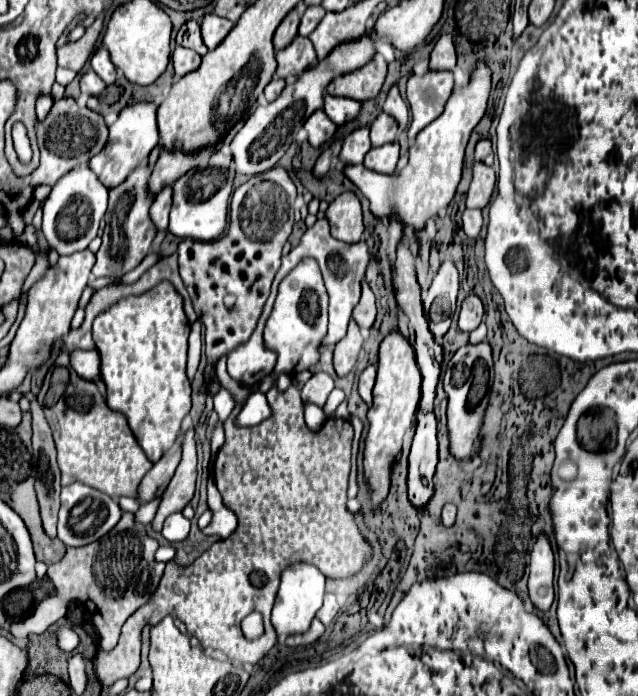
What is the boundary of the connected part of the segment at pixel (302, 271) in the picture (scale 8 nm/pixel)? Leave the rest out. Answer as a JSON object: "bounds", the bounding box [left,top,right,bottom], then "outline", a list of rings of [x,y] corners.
{"bounds":[258,260,328,394],"outline":[[[304,260],[282,280],[272,316],[268,318],[268,324],[264,328],[264,346],[272,350],[278,358],[274,370],[260,380],[258,390],[266,394],[276,384],[276,378],[280,374],[294,376],[298,372],[312,370],[320,362],[320,348],[326,336],[326,326],[328,326],[328,294],[322,276],[314,260]]]}

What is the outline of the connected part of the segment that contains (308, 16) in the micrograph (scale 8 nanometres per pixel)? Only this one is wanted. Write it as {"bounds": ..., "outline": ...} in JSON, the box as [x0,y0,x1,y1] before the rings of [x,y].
{"bounds":[298,6,324,36],"outline":[[[312,6],[312,8],[306,8],[306,12],[302,14],[302,22],[300,22],[300,28],[298,28],[298,34],[300,36],[308,36],[316,26],[318,22],[324,18],[324,8],[322,6]]]}

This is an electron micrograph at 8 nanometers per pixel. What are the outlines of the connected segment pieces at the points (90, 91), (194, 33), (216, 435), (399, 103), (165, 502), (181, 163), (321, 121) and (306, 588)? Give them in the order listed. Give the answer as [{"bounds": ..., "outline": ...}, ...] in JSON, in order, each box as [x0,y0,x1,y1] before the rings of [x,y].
[{"bounds":[80,70,106,96],"outline":[[[86,70],[86,74],[80,78],[80,90],[86,96],[100,96],[106,90],[106,84],[94,70]]]},{"bounds":[176,20,208,56],"outline":[[[188,20],[188,22],[180,28],[180,32],[178,32],[178,36],[176,36],[176,42],[178,42],[180,46],[184,46],[184,48],[192,48],[192,50],[198,52],[200,56],[204,56],[204,54],[208,52],[208,48],[206,48],[204,42],[202,42],[202,36],[200,36],[200,24],[198,24],[196,20]]]},{"bounds":[210,427,225,462],"outline":[[[216,427],[212,432],[212,438],[210,442],[211,449],[211,462],[216,457],[216,454],[219,452],[220,448],[225,442],[225,431],[223,427]]]},{"bounds":[384,86,408,130],"outline":[[[396,86],[388,92],[384,110],[386,110],[388,116],[392,116],[392,118],[398,122],[400,130],[406,130],[406,126],[408,126],[408,114],[406,114],[406,112],[408,112],[408,106],[406,106],[406,102],[402,100],[402,96],[400,96],[400,92],[398,92]]]},{"bounds":[152,428,196,530],"outline":[[[192,428],[192,430],[184,432],[182,460],[180,460],[176,474],[172,476],[168,488],[162,494],[160,508],[152,520],[154,530],[162,530],[162,524],[170,514],[184,510],[184,506],[194,496],[194,484],[196,484],[196,440],[194,440],[194,428]]]},{"bounds":[148,144,222,196],"outline":[[[218,144],[216,148],[208,148],[204,152],[196,152],[196,156],[184,156],[182,152],[162,152],[156,166],[152,168],[152,176],[148,180],[148,194],[154,196],[162,188],[174,184],[174,180],[184,176],[184,172],[198,166],[200,160],[208,158],[212,152],[216,152],[220,148],[222,148],[222,144]]]},{"bounds":[304,110,338,148],"outline":[[[324,110],[314,112],[308,122],[304,124],[304,128],[308,130],[308,140],[314,148],[322,148],[324,144],[328,144],[330,140],[334,140],[338,126],[326,116]]]},{"bounds":[271,564,326,640],"outline":[[[294,564],[282,572],[280,590],[271,612],[272,626],[280,640],[294,634],[304,634],[310,628],[310,622],[324,600],[324,580],[326,578],[322,572],[318,572],[318,568],[312,564]]]}]

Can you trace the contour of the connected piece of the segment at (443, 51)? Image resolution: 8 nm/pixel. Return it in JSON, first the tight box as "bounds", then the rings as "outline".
{"bounds":[430,34,456,70],"outline":[[[444,34],[436,42],[430,54],[430,70],[454,70],[456,66],[456,50],[452,44],[452,36]]]}

